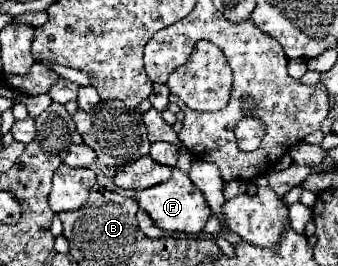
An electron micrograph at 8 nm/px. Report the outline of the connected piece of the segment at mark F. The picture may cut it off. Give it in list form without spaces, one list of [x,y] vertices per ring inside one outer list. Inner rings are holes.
[[[178,168],[172,170],[172,176],[168,182],[162,182],[160,186],[152,186],[148,190],[140,190],[136,194],[138,194],[136,200],[138,200],[140,208],[144,208],[150,214],[150,218],[154,220],[154,224],[166,232],[200,234],[210,218],[210,208],[206,204],[204,194],[200,192],[200,188],[196,188],[192,184],[188,174]]]

